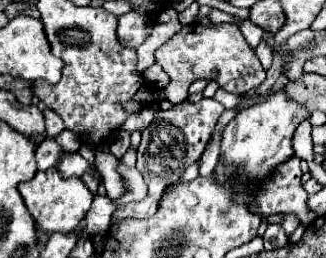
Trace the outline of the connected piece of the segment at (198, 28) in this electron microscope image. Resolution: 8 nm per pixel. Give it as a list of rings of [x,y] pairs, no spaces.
[[[202,24],[184,26],[168,42],[164,42],[154,56],[156,56],[156,64],[160,64],[170,78],[168,86],[164,88],[164,94],[166,100],[170,100],[172,104],[184,102],[188,96],[188,86],[198,78],[214,80],[220,84],[220,88],[236,96],[258,88],[266,78],[266,72],[262,70],[258,56],[246,44],[240,28],[230,24],[216,24],[210,28]]]

